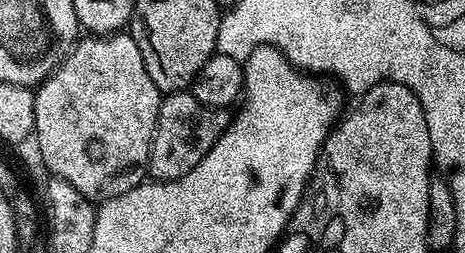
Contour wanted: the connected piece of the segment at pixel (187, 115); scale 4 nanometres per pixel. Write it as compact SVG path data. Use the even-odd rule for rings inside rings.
M182 91L162 96L157 126L149 145L148 176L154 181L174 181L187 175L187 171L191 171L191 167L195 167L195 163L199 163L199 159L211 151L211 147L215 147L219 135L223 135L230 120L229 109L207 107L199 103L192 92Z

